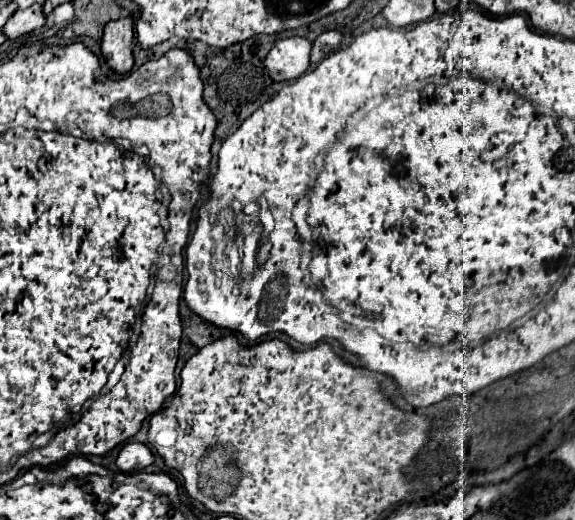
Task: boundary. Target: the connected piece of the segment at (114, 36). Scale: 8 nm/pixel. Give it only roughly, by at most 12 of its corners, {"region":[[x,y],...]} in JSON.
{"region":[[133,16],[105,26],[101,50],[121,74],[135,64]]}

